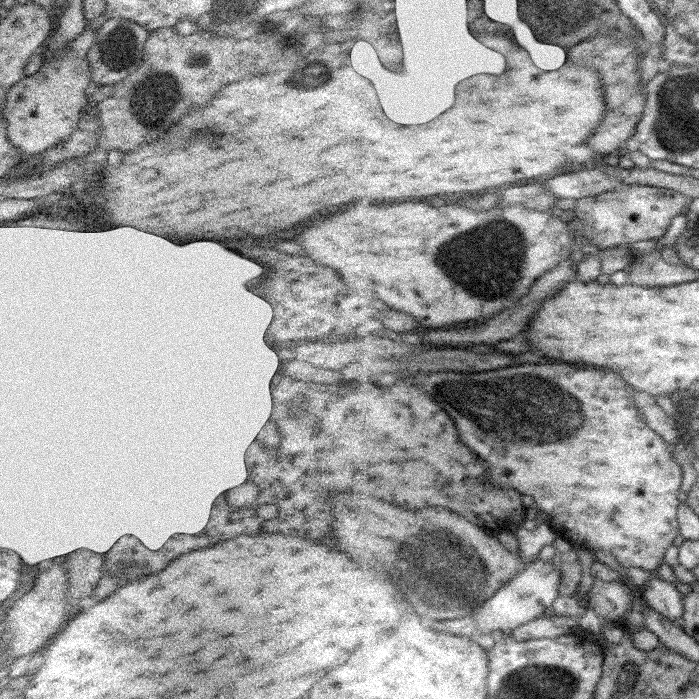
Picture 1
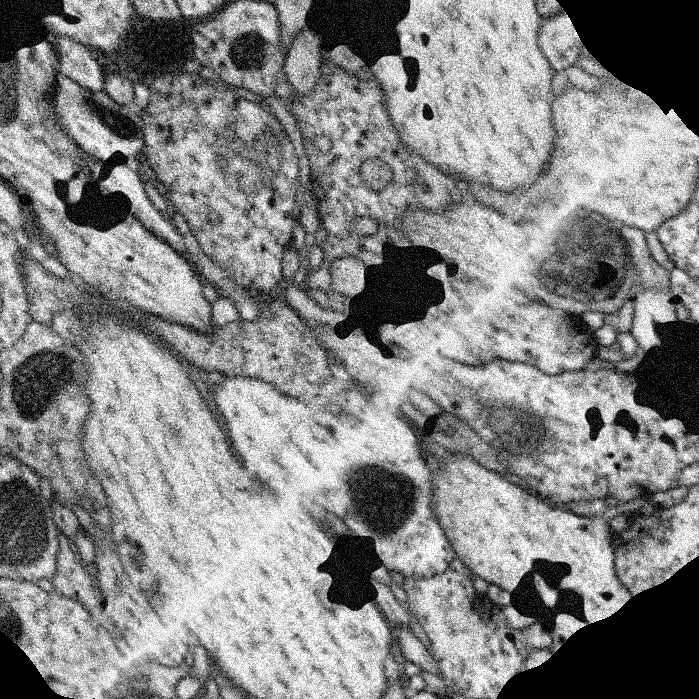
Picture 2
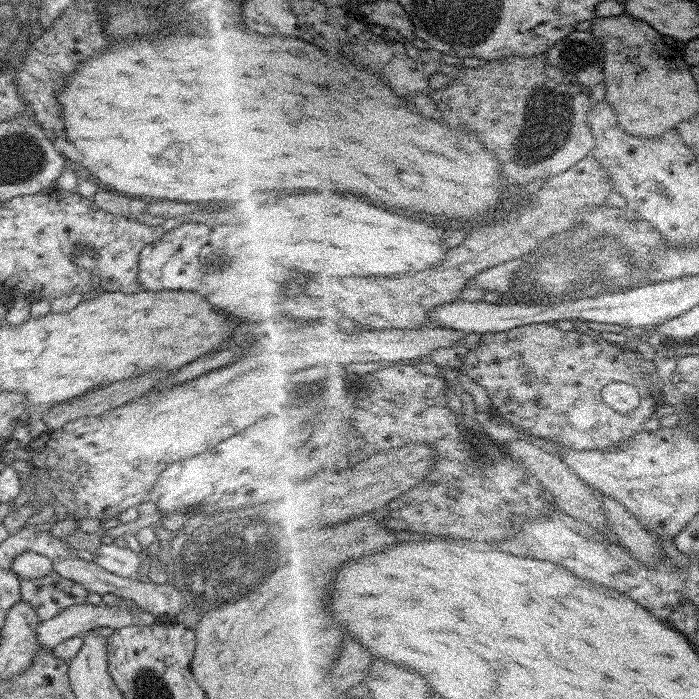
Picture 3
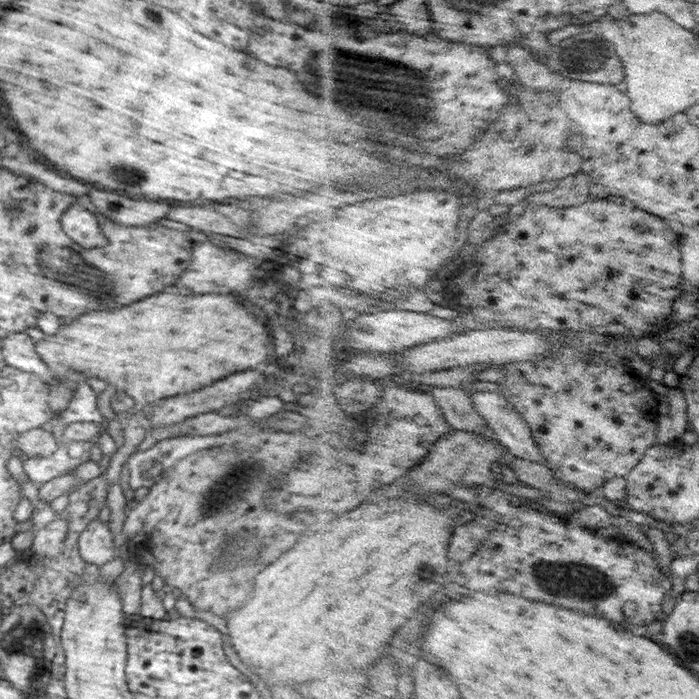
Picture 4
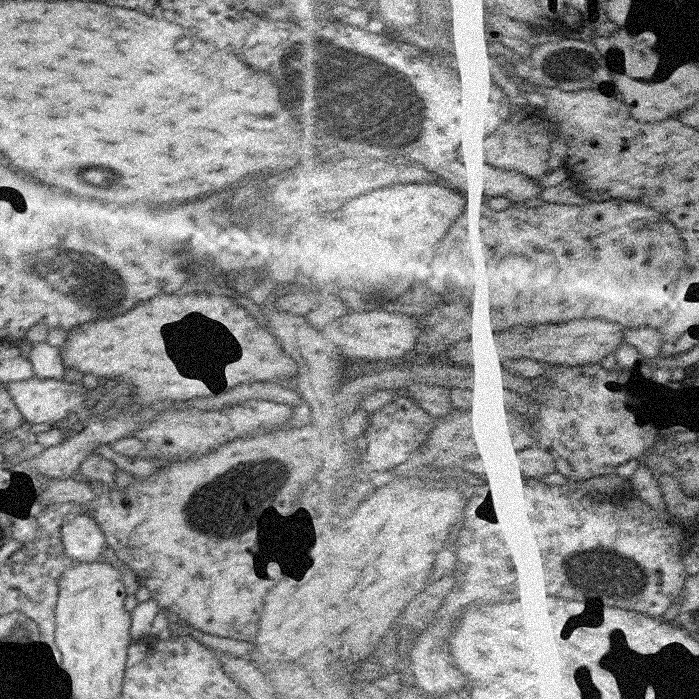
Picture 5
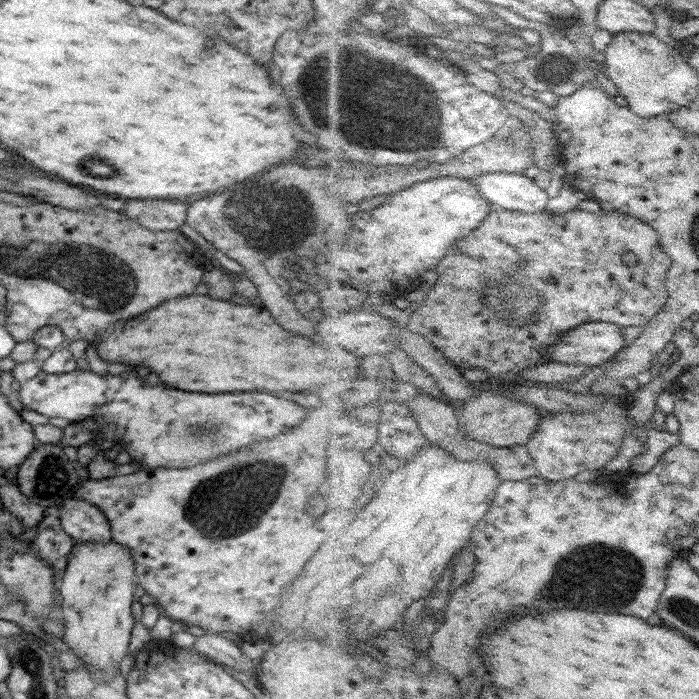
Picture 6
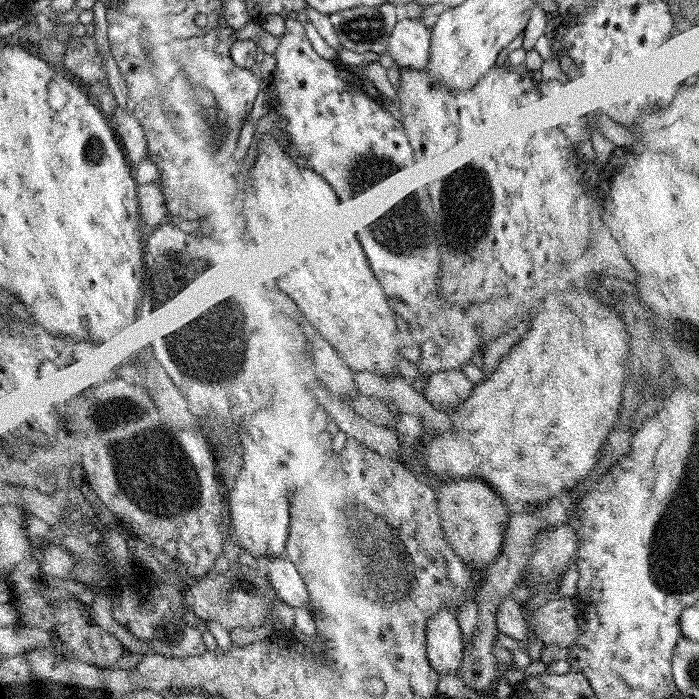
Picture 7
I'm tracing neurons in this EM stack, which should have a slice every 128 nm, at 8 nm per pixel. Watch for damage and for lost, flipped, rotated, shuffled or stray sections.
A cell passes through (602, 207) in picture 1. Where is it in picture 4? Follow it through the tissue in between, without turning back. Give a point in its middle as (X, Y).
(3, 251)

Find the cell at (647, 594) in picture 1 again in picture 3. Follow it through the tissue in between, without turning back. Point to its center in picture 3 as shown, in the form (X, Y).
(20, 644)

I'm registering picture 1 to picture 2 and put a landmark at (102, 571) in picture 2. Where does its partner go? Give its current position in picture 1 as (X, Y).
(333, 25)

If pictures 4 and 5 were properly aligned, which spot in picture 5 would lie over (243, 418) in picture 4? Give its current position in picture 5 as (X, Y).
(253, 421)

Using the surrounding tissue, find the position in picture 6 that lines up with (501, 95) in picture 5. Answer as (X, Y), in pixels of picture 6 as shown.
(497, 98)

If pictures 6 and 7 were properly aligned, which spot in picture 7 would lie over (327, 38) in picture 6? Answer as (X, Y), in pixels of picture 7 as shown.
(70, 446)

